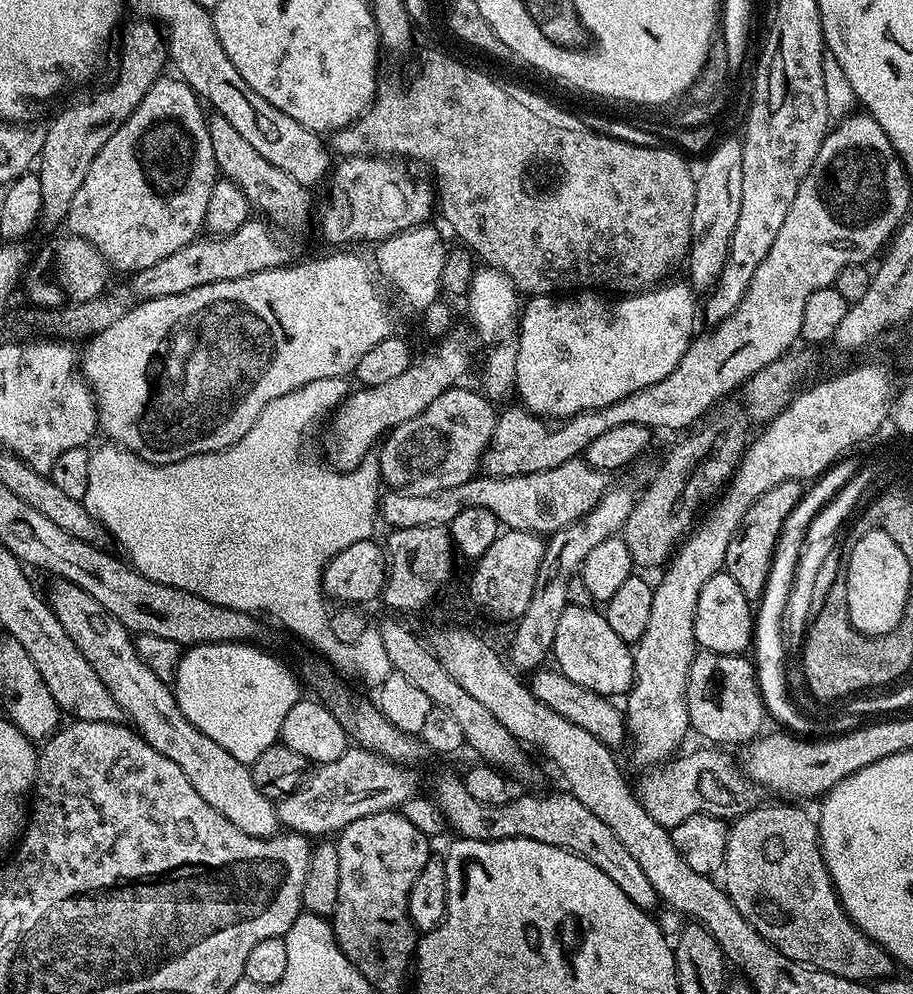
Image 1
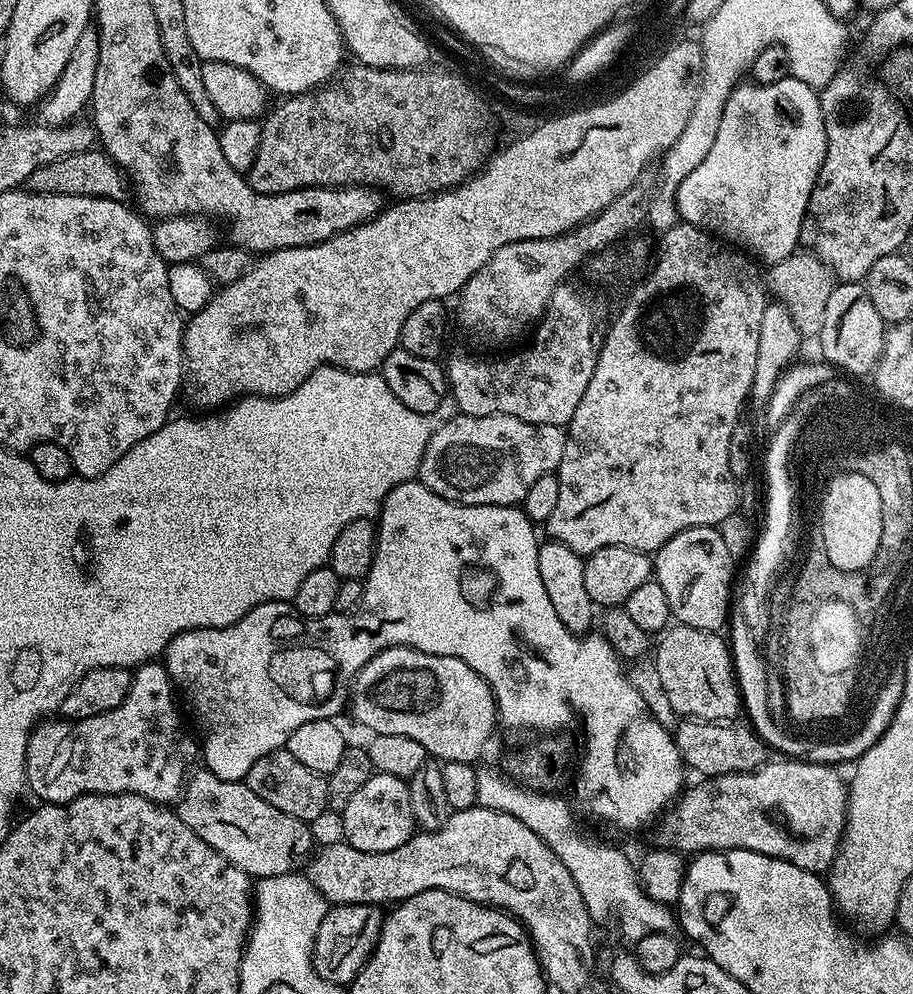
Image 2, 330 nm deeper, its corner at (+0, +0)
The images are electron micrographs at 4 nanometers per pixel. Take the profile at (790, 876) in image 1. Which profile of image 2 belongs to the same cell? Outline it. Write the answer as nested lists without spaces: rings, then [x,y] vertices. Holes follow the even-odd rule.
[[[684,718],[674,728],[676,745],[680,756],[689,769],[697,768],[701,777],[724,776],[726,773],[752,772],[767,763],[769,749],[755,731],[740,722],[717,722],[711,720],[693,720]]]

